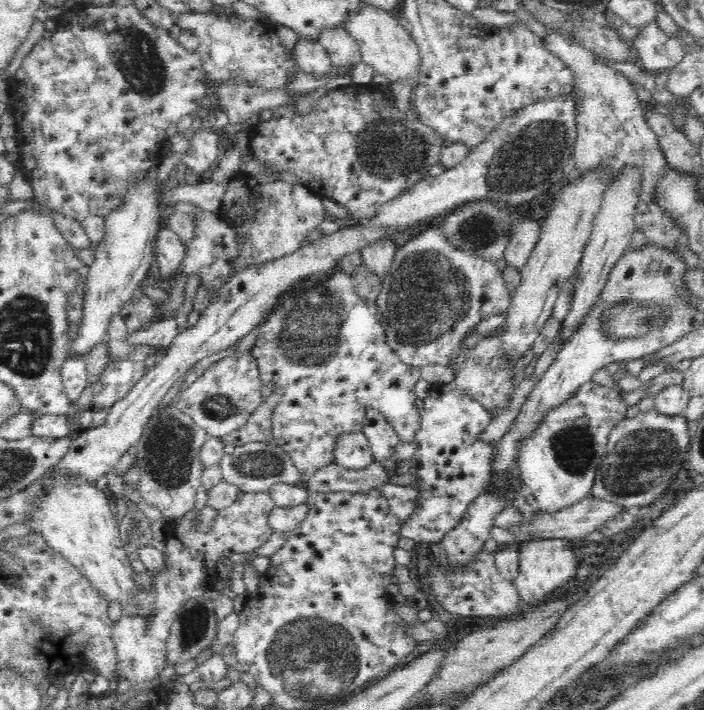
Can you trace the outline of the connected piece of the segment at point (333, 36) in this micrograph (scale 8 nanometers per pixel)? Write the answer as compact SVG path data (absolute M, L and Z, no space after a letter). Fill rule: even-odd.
M345 27L322 32L318 41L326 49L333 66L346 68L362 62L358 43Z

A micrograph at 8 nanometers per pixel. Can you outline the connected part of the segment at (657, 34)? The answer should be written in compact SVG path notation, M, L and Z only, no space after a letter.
M655 20L639 29L639 34L630 43L639 66L654 77L661 70L678 66L687 53L687 48L675 37L670 37Z

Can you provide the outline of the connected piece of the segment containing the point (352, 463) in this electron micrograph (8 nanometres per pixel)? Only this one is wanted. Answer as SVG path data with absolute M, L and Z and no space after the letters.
M363 432L342 435L335 446L334 463L342 469L364 470L374 464L370 442Z

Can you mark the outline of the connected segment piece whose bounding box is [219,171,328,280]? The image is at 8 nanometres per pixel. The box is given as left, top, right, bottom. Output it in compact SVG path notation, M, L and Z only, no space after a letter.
M241 171L226 184L219 214L234 229L238 249L238 258L234 260L226 280L240 269L296 252L303 245L306 236L316 230L328 216L322 205L322 197L307 186L278 178L263 183L256 176L246 176Z

